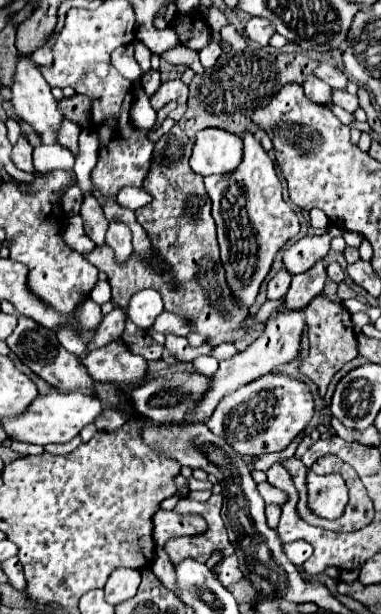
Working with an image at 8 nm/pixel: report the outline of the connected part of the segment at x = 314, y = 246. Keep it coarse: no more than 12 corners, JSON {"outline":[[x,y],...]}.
{"outline":[[335,225],[323,235],[307,235],[283,253],[283,265],[297,275],[329,253]]}

